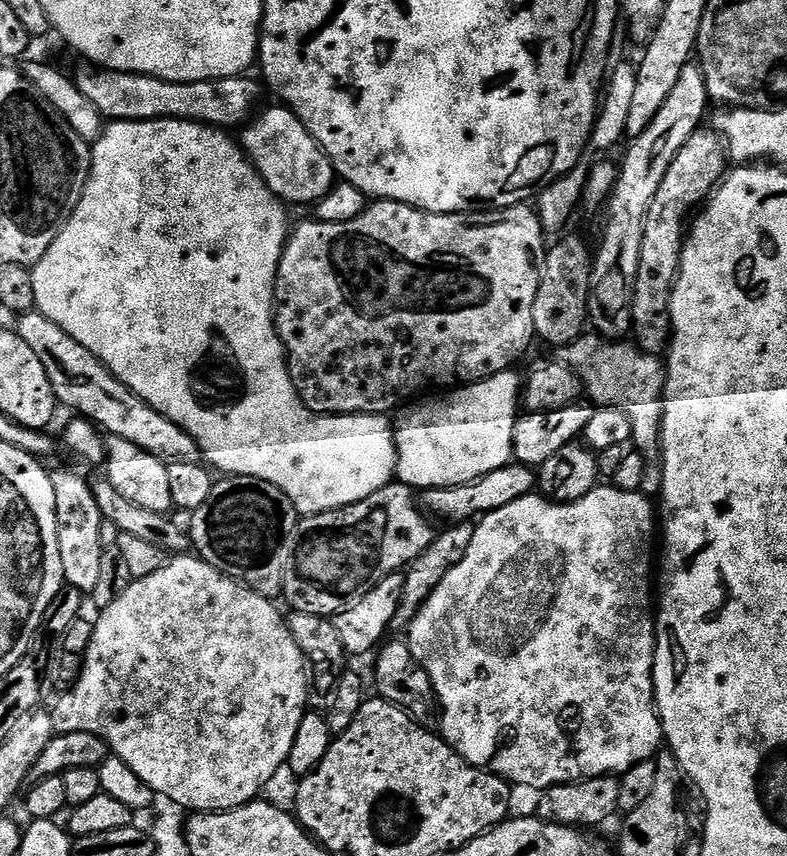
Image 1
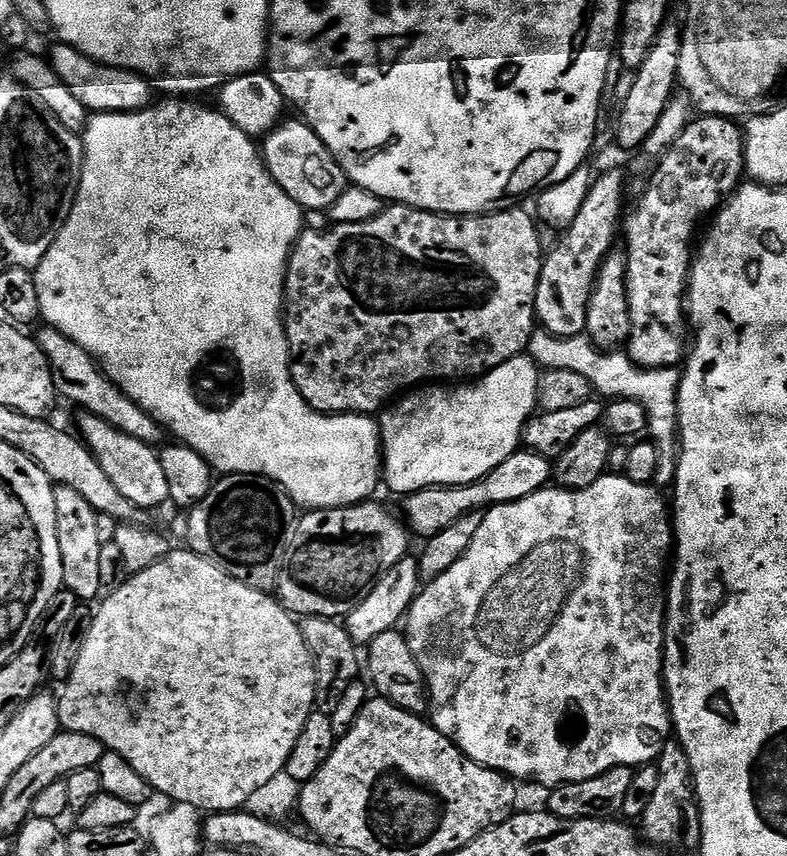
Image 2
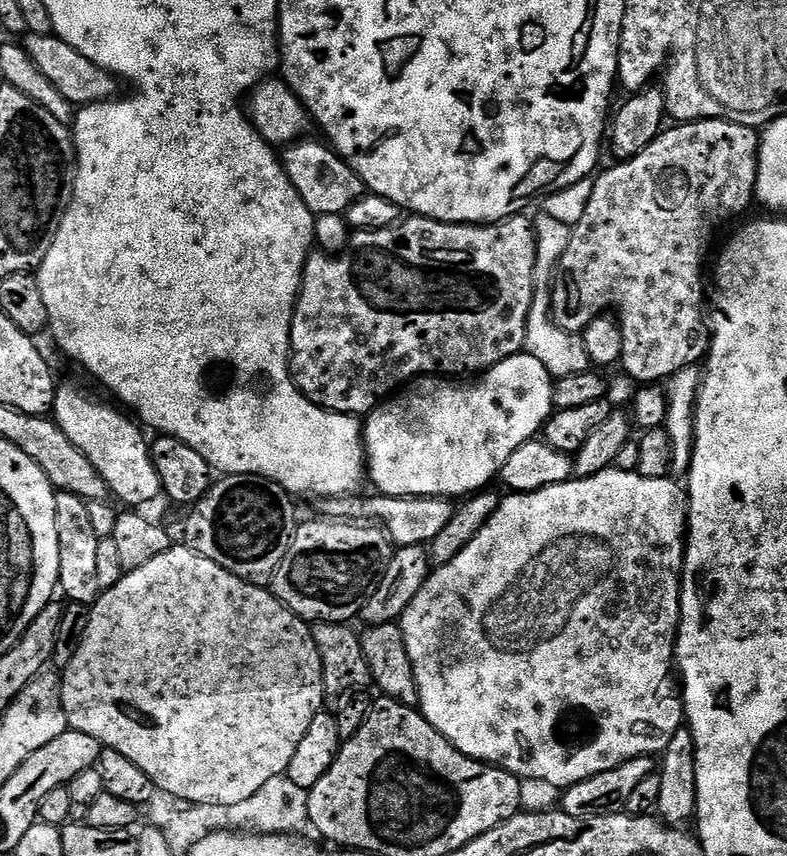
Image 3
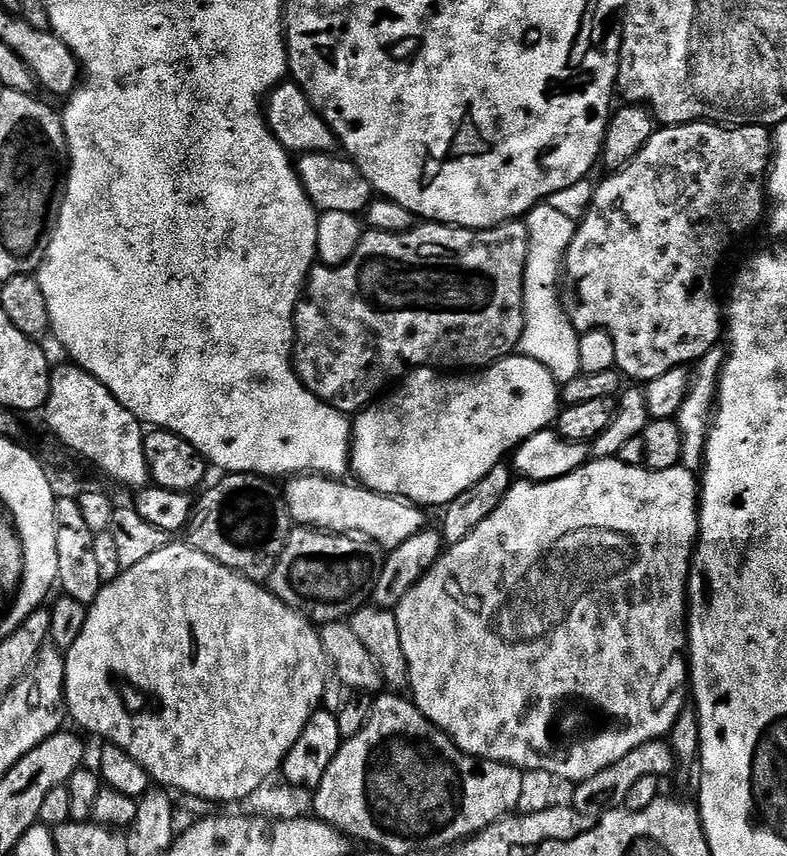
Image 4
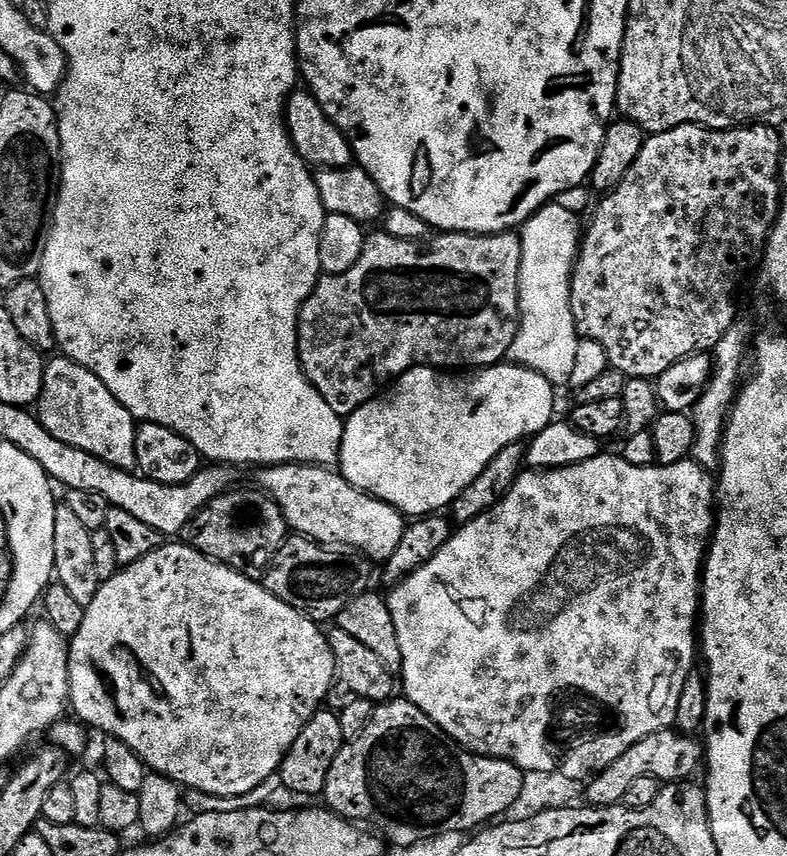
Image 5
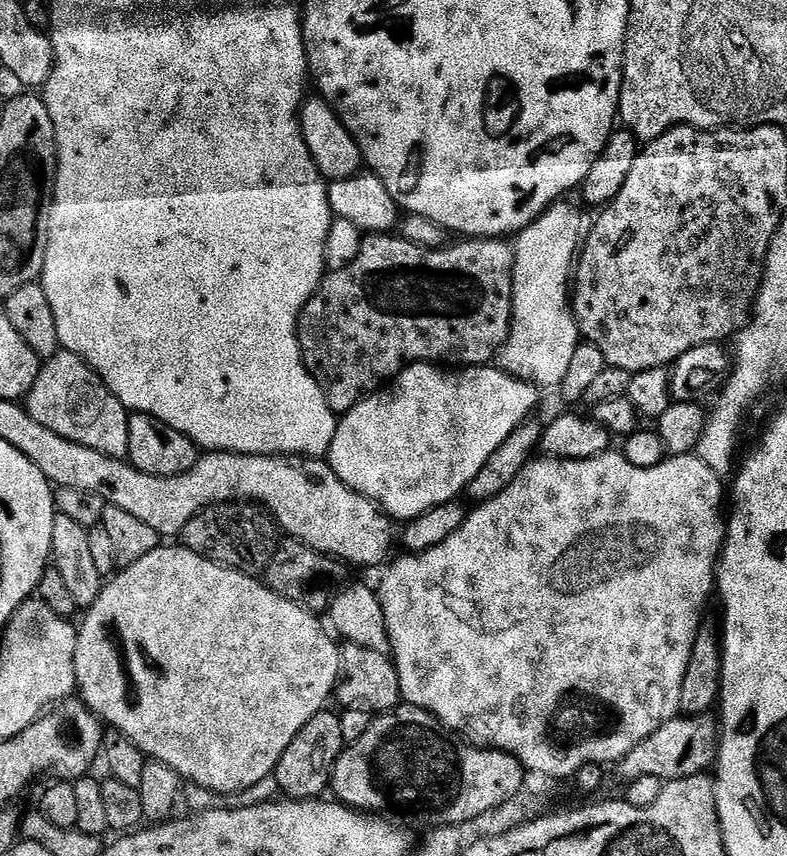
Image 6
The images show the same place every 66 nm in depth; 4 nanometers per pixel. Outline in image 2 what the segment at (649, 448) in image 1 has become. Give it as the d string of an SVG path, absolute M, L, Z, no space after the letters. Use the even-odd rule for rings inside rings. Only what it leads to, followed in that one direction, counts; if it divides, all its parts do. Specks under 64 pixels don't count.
M537 330L533 332L526 352L541 369L561 368L582 374L582 378L586 378L586 382L590 382L601 397L608 396L607 398L612 400L637 400L648 414L647 435L658 450L658 474L655 483L665 486L664 484L671 485L675 481L676 457L680 454L678 394L682 372L679 367L640 368L627 351L602 352L592 345L592 339L586 334L552 336L546 331Z

